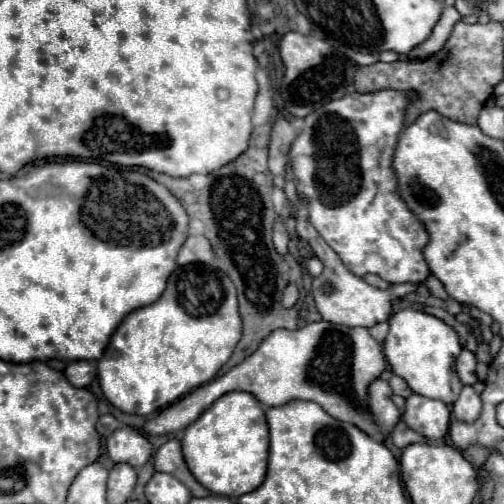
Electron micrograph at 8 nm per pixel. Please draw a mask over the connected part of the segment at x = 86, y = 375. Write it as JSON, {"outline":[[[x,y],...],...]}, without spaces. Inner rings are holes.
{"outline":[[[79,360],[79,362],[69,362],[67,368],[65,368],[65,376],[67,380],[75,386],[75,388],[85,388],[91,384],[91,380],[95,378],[95,368],[85,362],[85,360]]]}

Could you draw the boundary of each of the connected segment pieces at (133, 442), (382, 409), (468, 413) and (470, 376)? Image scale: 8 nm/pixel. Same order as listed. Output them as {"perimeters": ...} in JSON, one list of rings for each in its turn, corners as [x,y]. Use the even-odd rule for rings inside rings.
{"perimeters":[[[[121,426],[119,430],[115,430],[111,436],[107,436],[105,444],[107,454],[113,462],[127,462],[135,468],[143,466],[153,452],[151,442],[131,426]]],[[[375,380],[371,386],[369,386],[369,408],[379,424],[379,428],[385,432],[385,434],[391,434],[393,426],[399,422],[401,418],[401,412],[397,410],[397,406],[393,404],[391,400],[393,396],[393,390],[389,386],[389,382],[385,380]]],[[[463,386],[463,392],[453,404],[453,416],[461,422],[475,422],[481,414],[481,398],[471,386]]],[[[467,348],[461,350],[461,354],[455,360],[455,368],[457,374],[461,378],[463,384],[475,384],[477,382],[477,374],[475,374],[475,366],[477,366],[477,358],[473,352],[469,352]]]]}

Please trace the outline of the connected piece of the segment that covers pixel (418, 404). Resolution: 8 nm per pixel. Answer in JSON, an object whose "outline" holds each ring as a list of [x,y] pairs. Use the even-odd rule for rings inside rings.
{"outline":[[[411,394],[407,398],[407,410],[403,414],[403,420],[415,432],[431,440],[441,440],[449,430],[449,416],[451,412],[445,402]]]}

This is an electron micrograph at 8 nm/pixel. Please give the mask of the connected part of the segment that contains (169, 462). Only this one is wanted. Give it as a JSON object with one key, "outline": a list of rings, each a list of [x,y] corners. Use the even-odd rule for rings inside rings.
{"outline":[[[169,440],[165,442],[157,452],[155,452],[155,470],[157,472],[167,472],[173,474],[179,482],[183,482],[193,496],[209,496],[211,492],[203,488],[187,468],[183,454],[181,454],[181,442],[179,440]]]}

